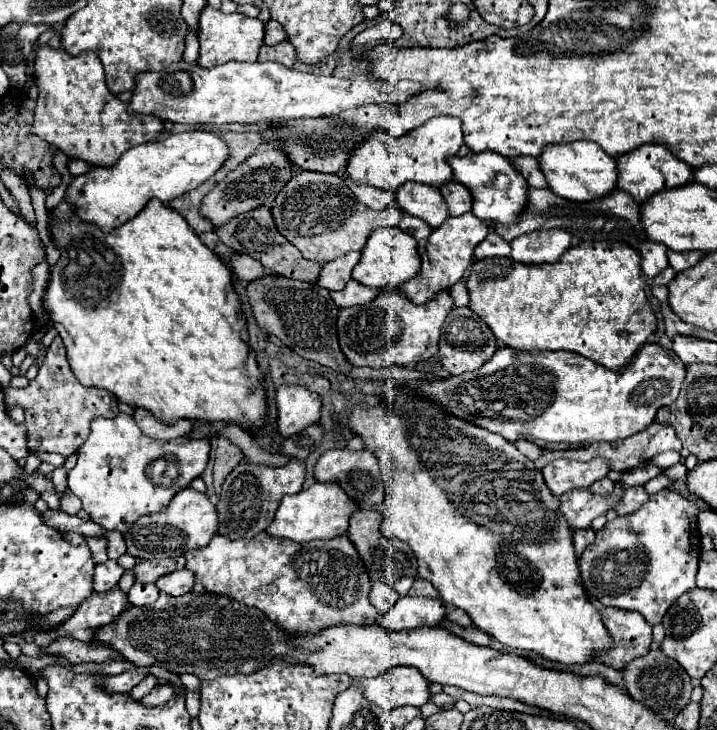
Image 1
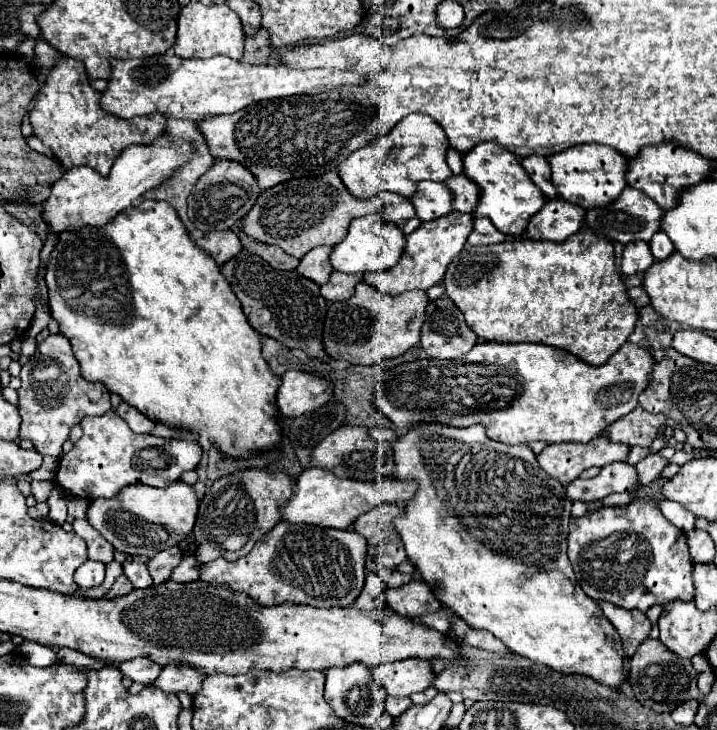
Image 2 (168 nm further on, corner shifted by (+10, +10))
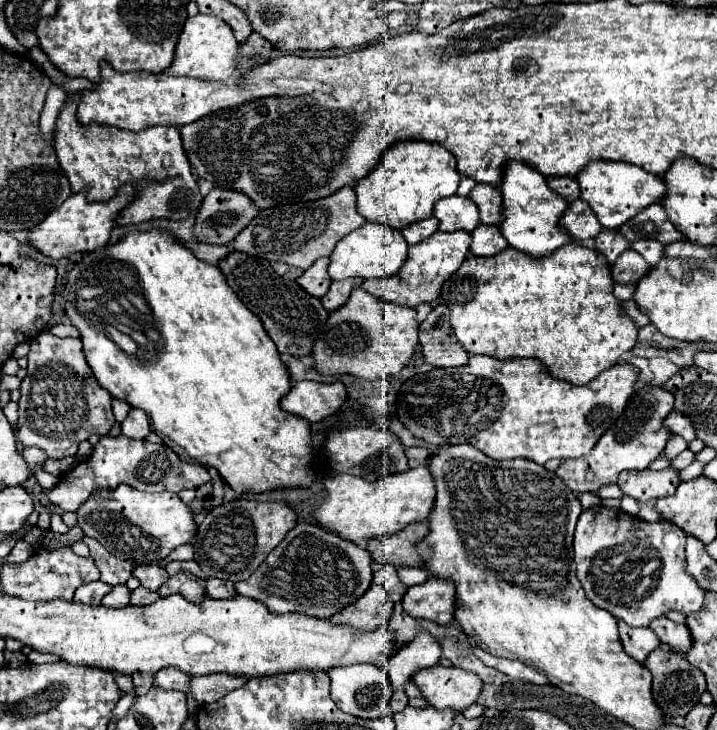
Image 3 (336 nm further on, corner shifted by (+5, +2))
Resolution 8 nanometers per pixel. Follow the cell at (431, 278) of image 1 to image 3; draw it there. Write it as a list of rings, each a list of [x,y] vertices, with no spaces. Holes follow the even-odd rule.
[[[454,231],[454,233],[432,233],[428,239],[410,245],[408,249],[408,259],[402,265],[400,273],[394,277],[384,277],[384,279],[368,279],[362,283],[362,287],[376,295],[382,301],[388,303],[396,303],[396,305],[406,305],[406,307],[416,307],[418,303],[432,303],[434,299],[438,299],[444,281],[458,271],[458,267],[462,265],[462,261],[466,259],[468,251],[470,251],[470,243],[472,237],[468,231]]]

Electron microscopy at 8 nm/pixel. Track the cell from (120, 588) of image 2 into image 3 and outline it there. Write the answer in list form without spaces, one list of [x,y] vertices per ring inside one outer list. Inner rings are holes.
[[[138,587],[132,595],[130,595],[130,605],[150,605],[154,601],[158,601],[160,595],[158,593],[150,593],[146,587]]]

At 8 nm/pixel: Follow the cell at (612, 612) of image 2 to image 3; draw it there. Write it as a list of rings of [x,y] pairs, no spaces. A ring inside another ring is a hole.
[[[618,621],[618,631],[626,653],[638,663],[644,663],[648,653],[652,653],[660,645],[658,635],[648,627],[630,627],[624,621]]]

